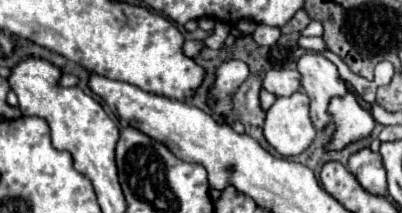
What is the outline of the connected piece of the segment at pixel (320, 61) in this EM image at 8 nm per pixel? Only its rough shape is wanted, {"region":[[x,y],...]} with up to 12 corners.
{"region":[[312,52],[298,60],[310,118],[322,130],[332,122],[332,98],[346,96],[336,66]]}

